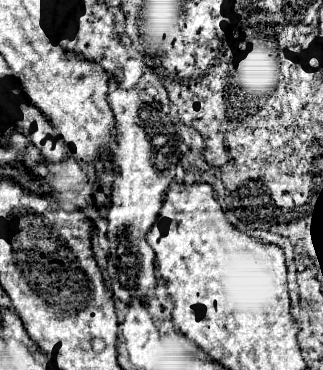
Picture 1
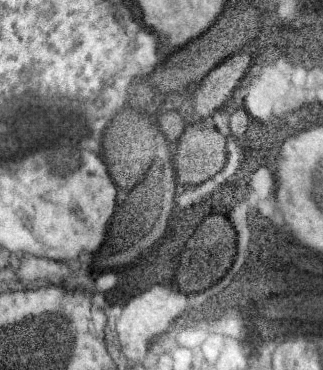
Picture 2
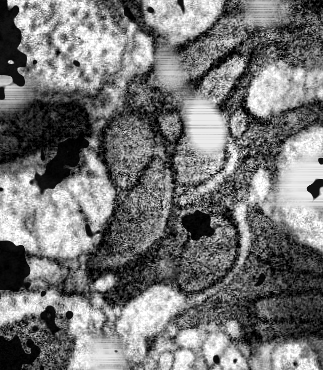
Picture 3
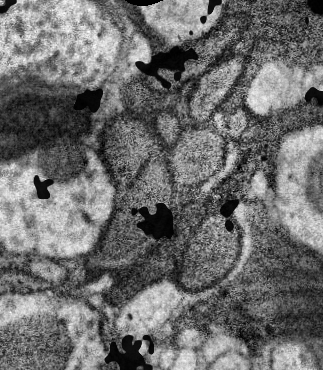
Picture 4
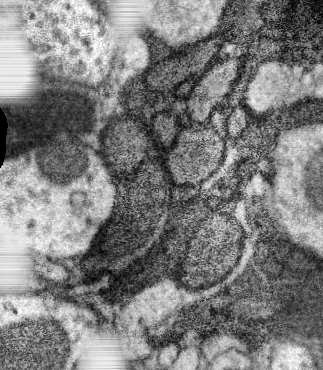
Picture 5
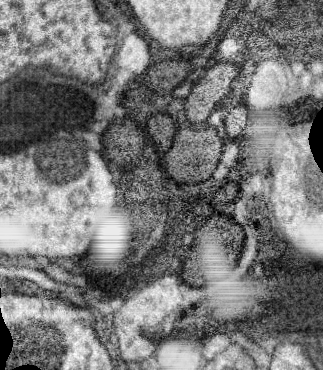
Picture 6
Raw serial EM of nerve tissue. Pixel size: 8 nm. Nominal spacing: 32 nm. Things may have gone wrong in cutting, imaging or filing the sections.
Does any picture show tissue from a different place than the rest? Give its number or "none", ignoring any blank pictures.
1

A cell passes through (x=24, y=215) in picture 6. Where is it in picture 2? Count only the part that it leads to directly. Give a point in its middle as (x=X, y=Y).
(x=55, y=203)

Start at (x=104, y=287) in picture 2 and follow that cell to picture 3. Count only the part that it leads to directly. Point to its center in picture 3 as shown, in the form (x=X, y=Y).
(x=104, y=284)

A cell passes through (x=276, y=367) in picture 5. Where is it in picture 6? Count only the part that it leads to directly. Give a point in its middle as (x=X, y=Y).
(x=292, y=366)

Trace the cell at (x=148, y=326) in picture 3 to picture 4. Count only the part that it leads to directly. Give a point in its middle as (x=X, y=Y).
(x=141, y=316)

